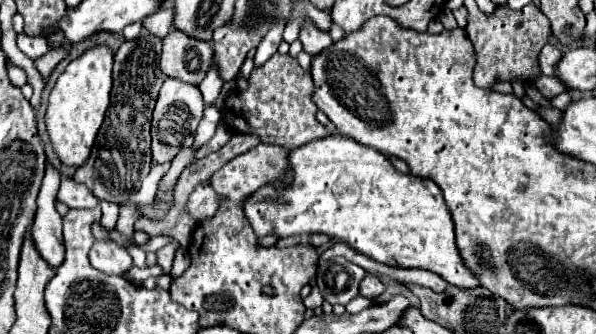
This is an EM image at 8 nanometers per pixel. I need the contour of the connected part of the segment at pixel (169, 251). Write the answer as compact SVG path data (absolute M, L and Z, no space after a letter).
M172 243L172 245L162 247L162 249L156 253L156 255L158 255L158 265L162 267L162 271L164 271L166 275L170 275L170 271L172 271L172 259L174 259L176 247L178 247L178 243Z

